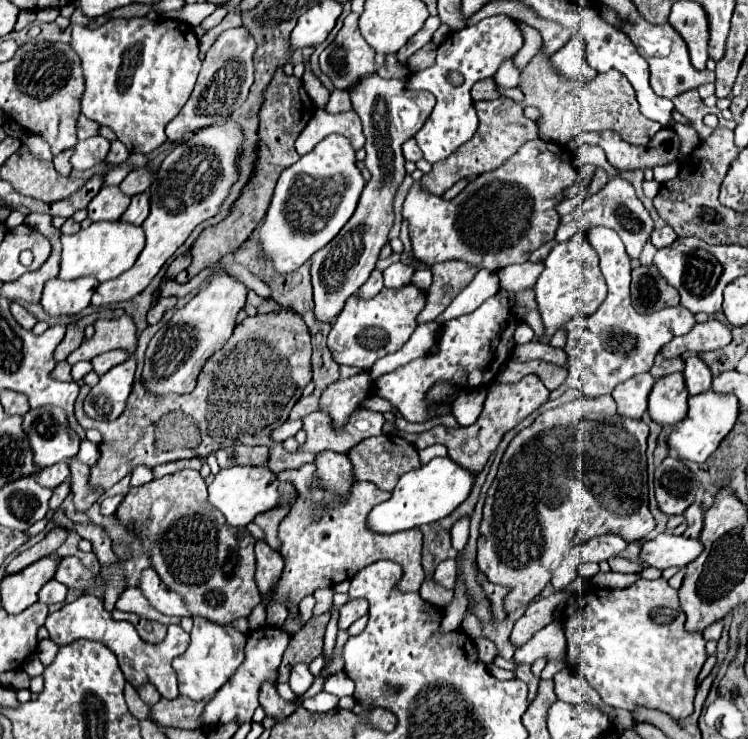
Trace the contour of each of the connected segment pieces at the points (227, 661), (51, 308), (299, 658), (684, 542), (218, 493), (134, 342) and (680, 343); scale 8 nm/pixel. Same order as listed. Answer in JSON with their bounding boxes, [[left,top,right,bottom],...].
[[172,616,246,700],[40,278,98,316],[278,612,330,682],[640,534,702,568],[208,466,280,526],[66,314,138,364],[662,320,732,358]]

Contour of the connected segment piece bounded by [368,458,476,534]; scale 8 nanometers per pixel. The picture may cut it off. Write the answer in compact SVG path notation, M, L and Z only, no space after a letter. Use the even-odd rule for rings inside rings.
M434 458L426 466L420 466L418 470L410 470L400 478L400 482L392 492L392 498L378 504L370 512L368 526L378 534L392 534L392 532L410 530L414 526L442 520L450 516L470 496L474 482L476 482L476 474L458 466L454 460Z

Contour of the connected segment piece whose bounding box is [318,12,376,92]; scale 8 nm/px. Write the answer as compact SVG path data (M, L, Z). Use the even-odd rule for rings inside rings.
M348 14L342 30L334 38L334 42L322 50L320 70L332 80L338 90L352 90L356 80L366 78L376 72L374 50L362 38L358 30L358 14Z

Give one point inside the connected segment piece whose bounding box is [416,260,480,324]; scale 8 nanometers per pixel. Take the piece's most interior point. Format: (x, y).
(450, 277)

